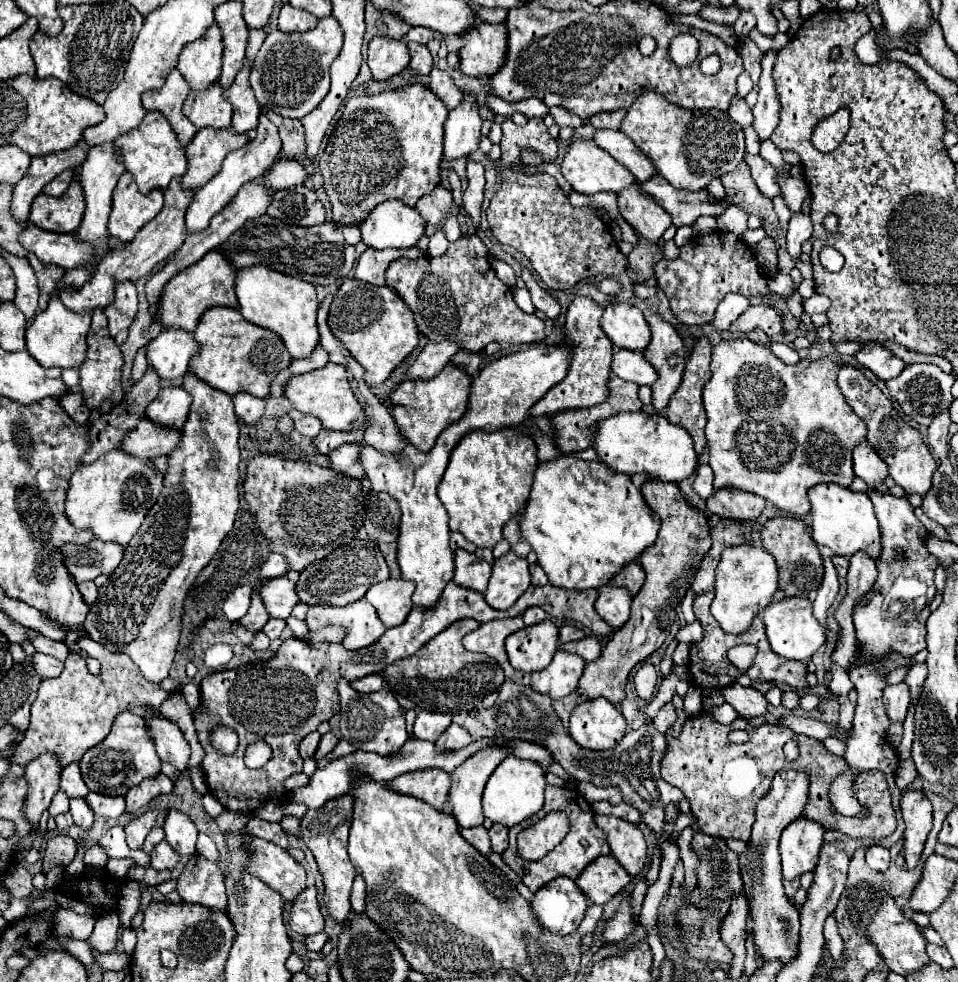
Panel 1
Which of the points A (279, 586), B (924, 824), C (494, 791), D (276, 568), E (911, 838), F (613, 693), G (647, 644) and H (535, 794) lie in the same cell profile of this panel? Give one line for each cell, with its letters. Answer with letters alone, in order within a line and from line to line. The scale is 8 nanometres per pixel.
A
B E
C H
D
F G

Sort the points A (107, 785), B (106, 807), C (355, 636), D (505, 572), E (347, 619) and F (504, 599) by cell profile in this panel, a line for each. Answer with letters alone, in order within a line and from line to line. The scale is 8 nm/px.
A
B
C E
D F

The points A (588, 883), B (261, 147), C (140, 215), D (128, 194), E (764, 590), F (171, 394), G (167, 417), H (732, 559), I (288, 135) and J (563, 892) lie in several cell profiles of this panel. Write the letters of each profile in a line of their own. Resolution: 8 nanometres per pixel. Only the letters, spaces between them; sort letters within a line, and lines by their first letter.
A
B
C D
E H
F G
I
J

